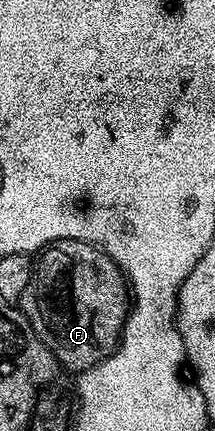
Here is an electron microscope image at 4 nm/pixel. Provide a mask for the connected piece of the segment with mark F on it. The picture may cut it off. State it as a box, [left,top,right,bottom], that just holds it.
[18,240,130,374]

